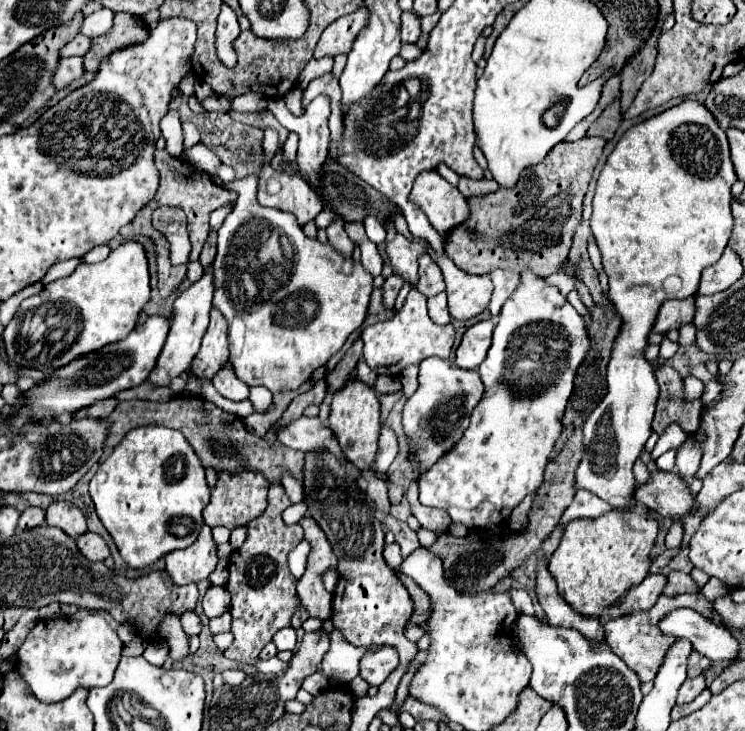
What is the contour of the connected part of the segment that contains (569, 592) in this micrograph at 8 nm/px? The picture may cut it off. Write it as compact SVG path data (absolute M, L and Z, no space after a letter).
M614 509L596 519L574 519L550 557L548 571L558 583L560 595L578 611L600 617L604 609L626 595L626 591L648 575L650 549L658 533L658 521L648 513Z

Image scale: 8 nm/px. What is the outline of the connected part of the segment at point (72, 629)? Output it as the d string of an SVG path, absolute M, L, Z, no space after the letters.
M88 615L80 621L72 617L38 621L16 653L16 669L22 673L32 695L36 695L40 701L56 703L72 695L78 687L92 689L108 685L120 663L122 647L124 645L116 631L112 631L100 615Z

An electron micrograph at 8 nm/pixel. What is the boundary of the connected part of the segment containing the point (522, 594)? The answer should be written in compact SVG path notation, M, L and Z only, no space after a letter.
M508 589L508 593L514 597L514 605L518 609L518 613L522 615L534 615L534 607L532 607L532 599L524 589Z

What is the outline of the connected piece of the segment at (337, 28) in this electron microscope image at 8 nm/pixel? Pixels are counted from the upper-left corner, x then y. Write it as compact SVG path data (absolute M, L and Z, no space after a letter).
M362 5L354 13L342 15L334 23L330 23L324 29L324 33L322 33L322 37L316 45L314 57L318 59L318 57L324 57L324 55L334 57L338 53L348 53L352 49L352 43L358 37L358 33L368 25L368 19L370 19L370 13Z

